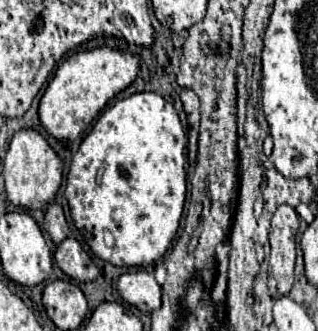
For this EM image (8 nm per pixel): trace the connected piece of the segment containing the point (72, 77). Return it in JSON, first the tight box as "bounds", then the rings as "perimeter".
{"bounds":[40,46,140,140],"perimeter":[[[98,46],[92,50],[74,52],[54,72],[42,100],[40,100],[40,122],[48,134],[58,140],[76,140],[82,136],[100,110],[116,98],[118,92],[128,88],[140,72],[140,58],[128,50]]]}

